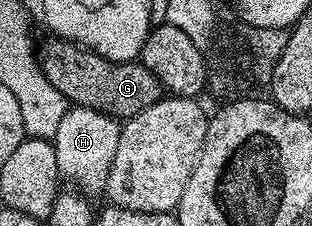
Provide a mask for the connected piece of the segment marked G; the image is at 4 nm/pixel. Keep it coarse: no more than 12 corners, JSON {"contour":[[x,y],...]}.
{"contour":[[50,37],[40,62],[67,104],[119,121],[164,98],[142,62]]}

